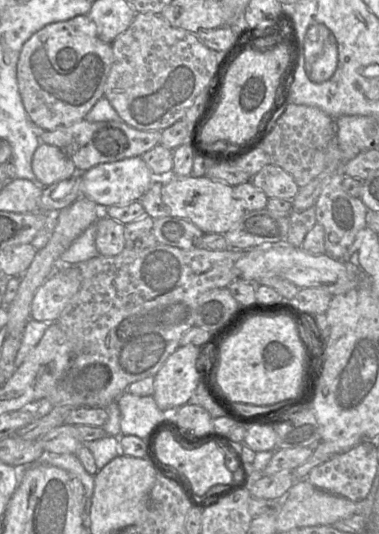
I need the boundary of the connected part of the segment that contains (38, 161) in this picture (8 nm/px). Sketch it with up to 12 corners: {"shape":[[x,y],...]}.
{"shape":[[42,142],[32,171],[43,187],[77,174],[62,150]]}

